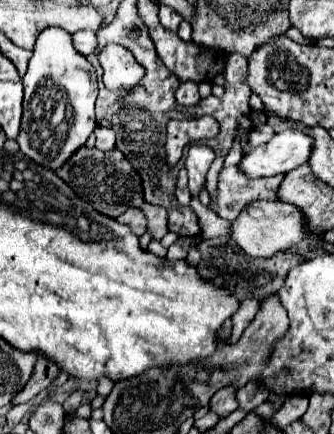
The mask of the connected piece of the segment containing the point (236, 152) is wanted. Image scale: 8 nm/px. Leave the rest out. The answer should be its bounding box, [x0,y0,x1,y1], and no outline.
[225,135,243,167]

